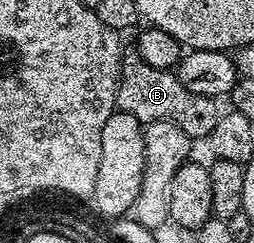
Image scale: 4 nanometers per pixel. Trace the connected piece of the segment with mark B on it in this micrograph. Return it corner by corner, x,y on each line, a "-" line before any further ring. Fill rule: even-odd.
137,69
137,77
139,79
131,79
135,81
131,89
125,89
123,86
117,89
123,91
115,94
115,106
118,110
133,113
133,117
137,117
144,125
153,121
173,121
173,125
185,129
185,133
193,141
206,140
210,137
213,125
217,125
221,114
221,107
215,104
218,102
212,96
189,93
189,89
181,85
179,76
174,70
155,69
153,73
153,69

